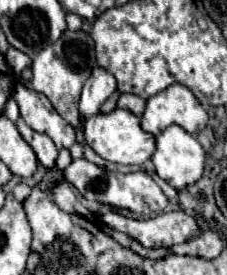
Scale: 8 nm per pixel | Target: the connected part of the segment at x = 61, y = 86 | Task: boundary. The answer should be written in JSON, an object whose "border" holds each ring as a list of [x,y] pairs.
{"border":[[[66,29],[58,41],[54,41],[46,49],[42,49],[32,61],[32,78],[30,80],[32,89],[38,91],[38,93],[44,93],[52,101],[54,109],[72,127],[78,127],[80,125],[78,99],[80,99],[80,91],[82,91],[84,81],[90,77],[90,73],[94,69],[94,63],[96,63],[96,57],[94,57],[94,41],[82,29],[80,31]]]}

